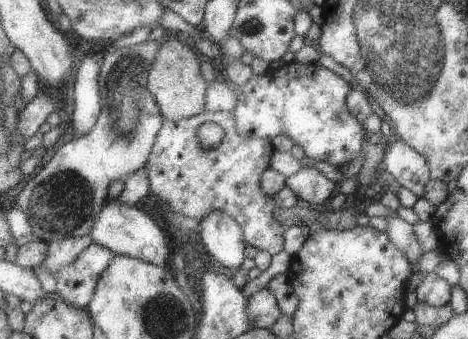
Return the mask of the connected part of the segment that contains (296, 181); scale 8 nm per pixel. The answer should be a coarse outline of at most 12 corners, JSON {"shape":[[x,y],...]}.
{"shape":[[306,160],[285,186],[320,208],[335,182]]}

